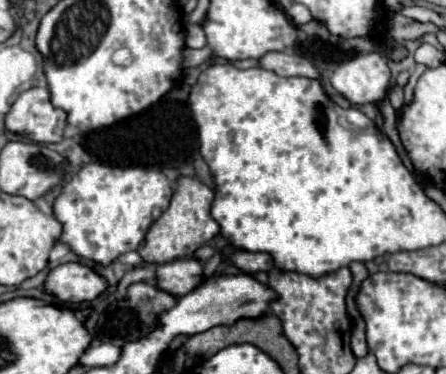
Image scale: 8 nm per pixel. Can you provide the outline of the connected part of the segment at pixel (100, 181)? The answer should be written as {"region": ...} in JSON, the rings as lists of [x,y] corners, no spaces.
{"region":[[[91,163],[73,175],[53,203],[55,217],[63,223],[63,235],[59,241],[69,243],[77,255],[107,265],[119,255],[139,247],[149,227],[169,205],[171,195],[173,189],[169,179],[161,171]]]}

